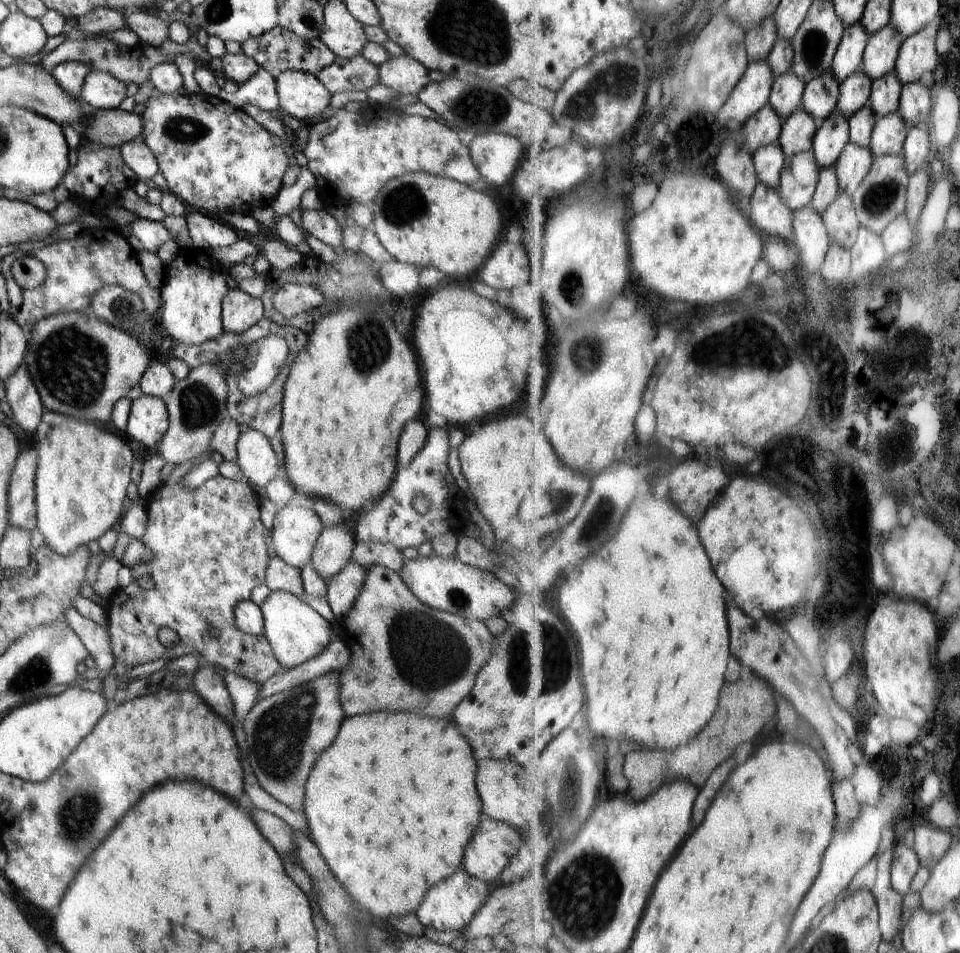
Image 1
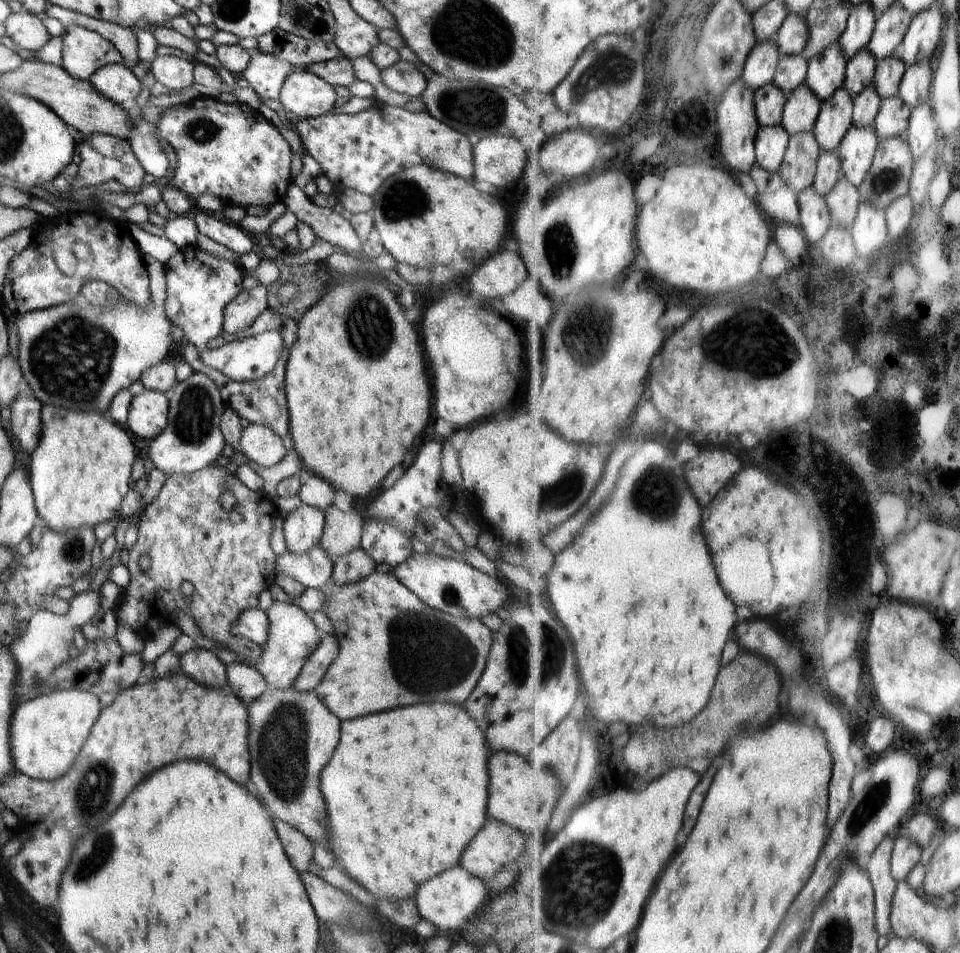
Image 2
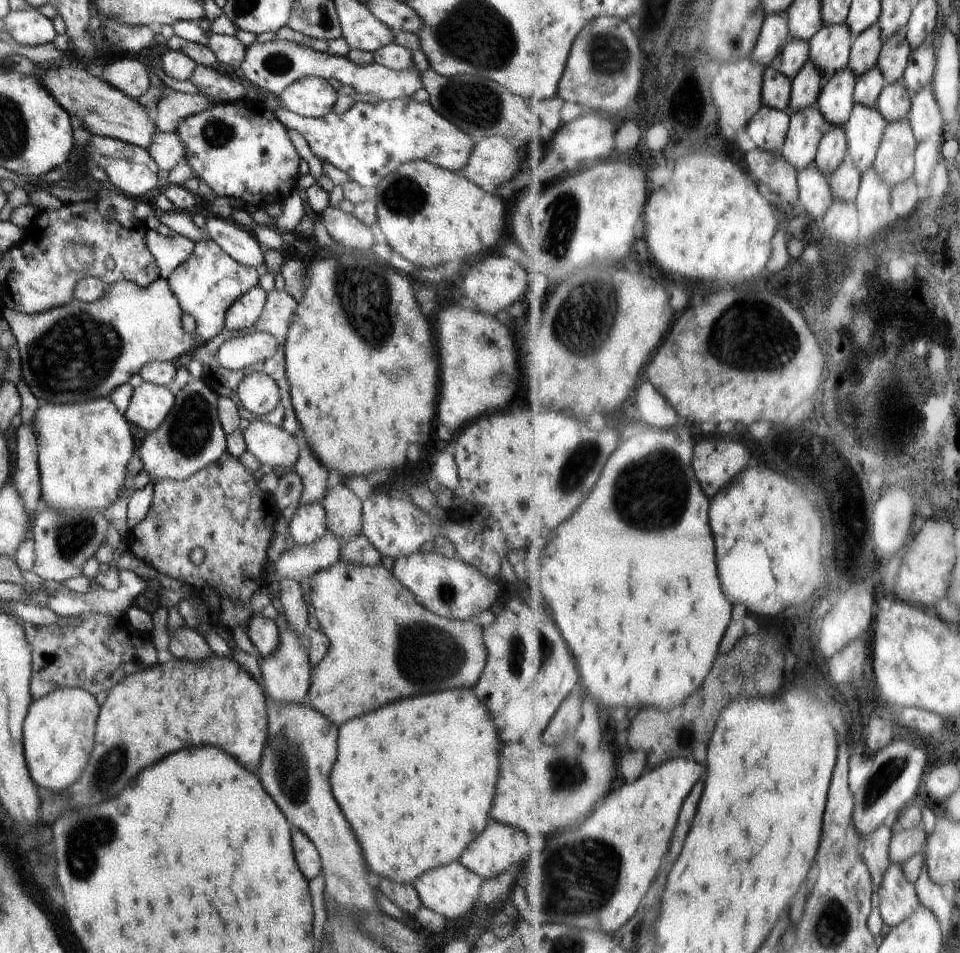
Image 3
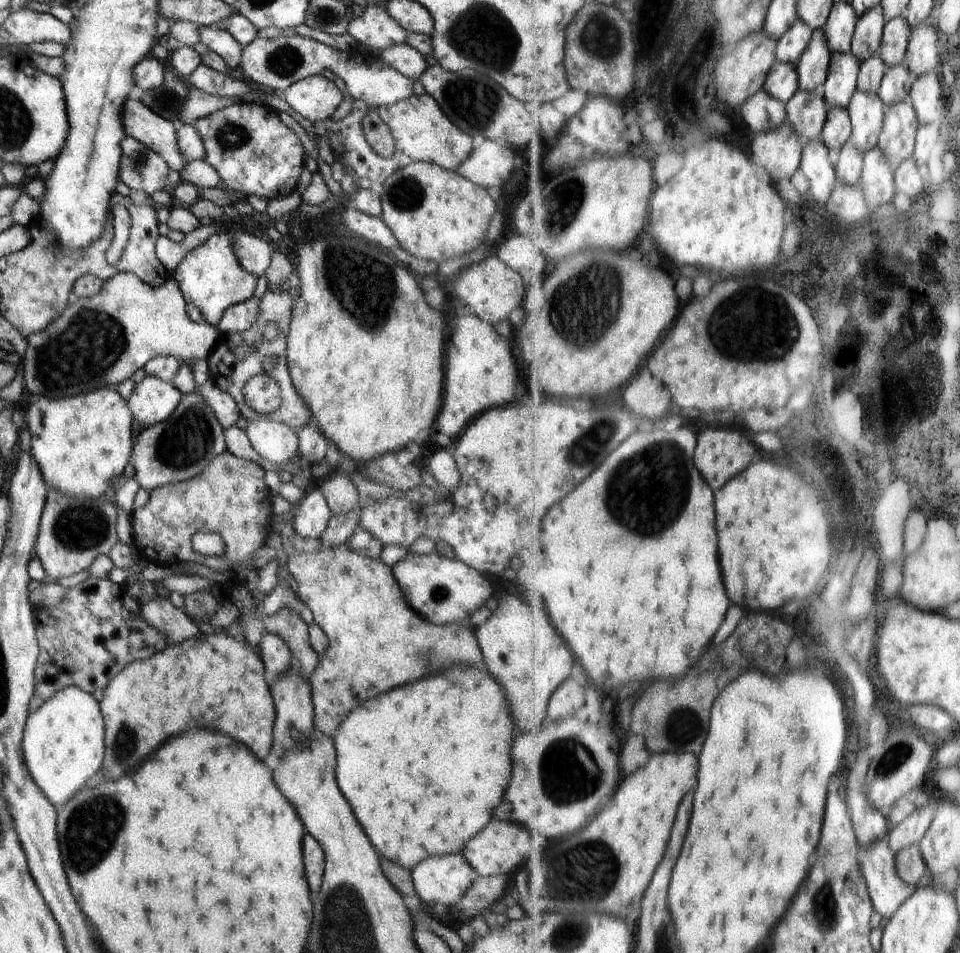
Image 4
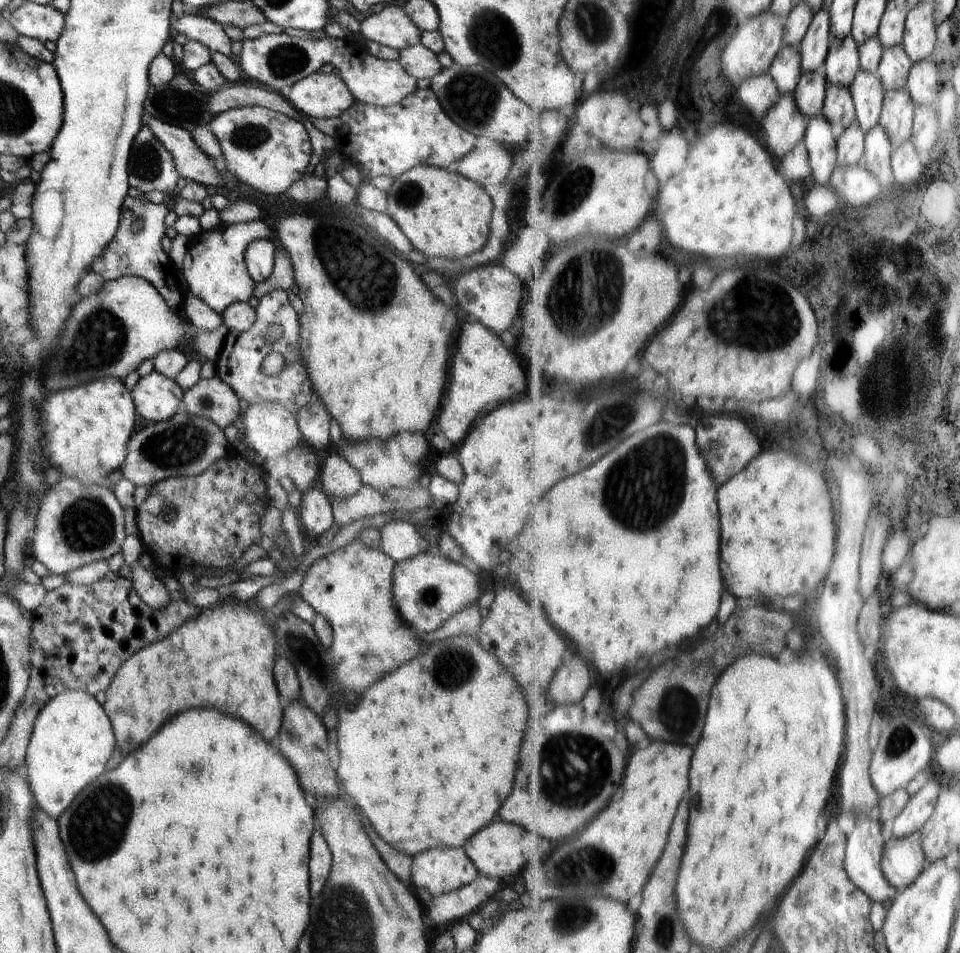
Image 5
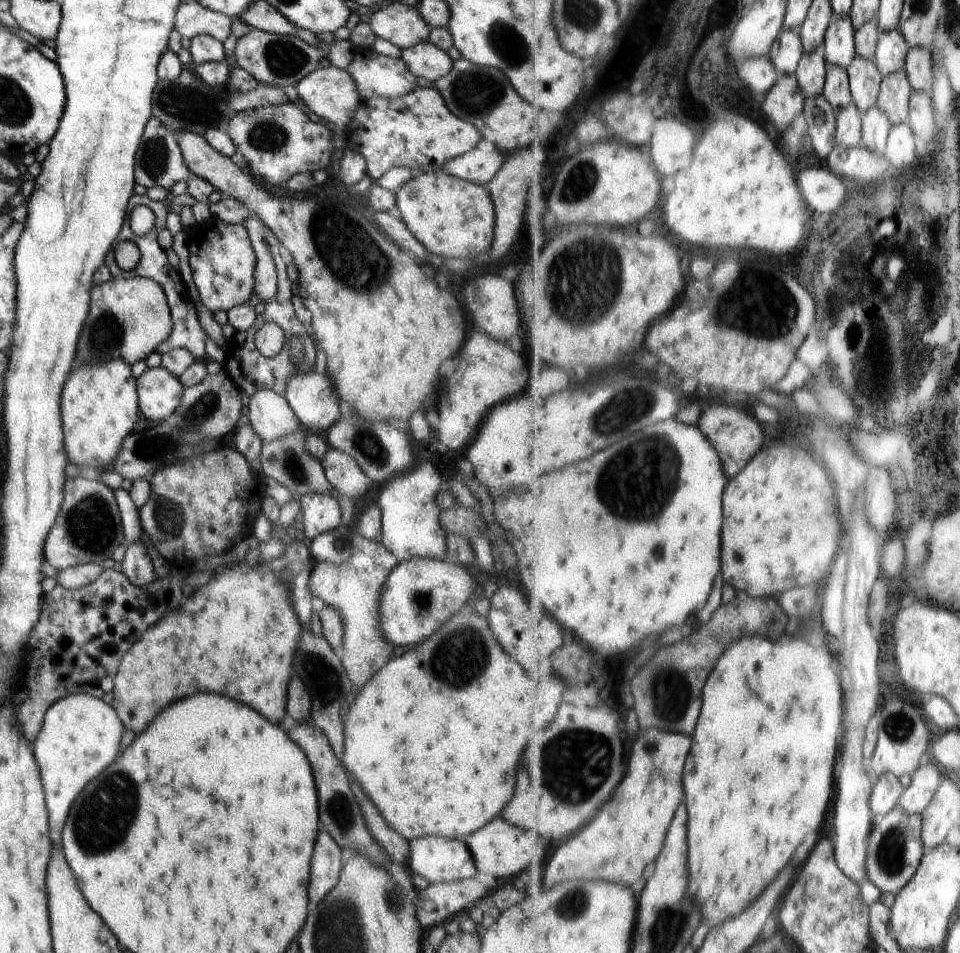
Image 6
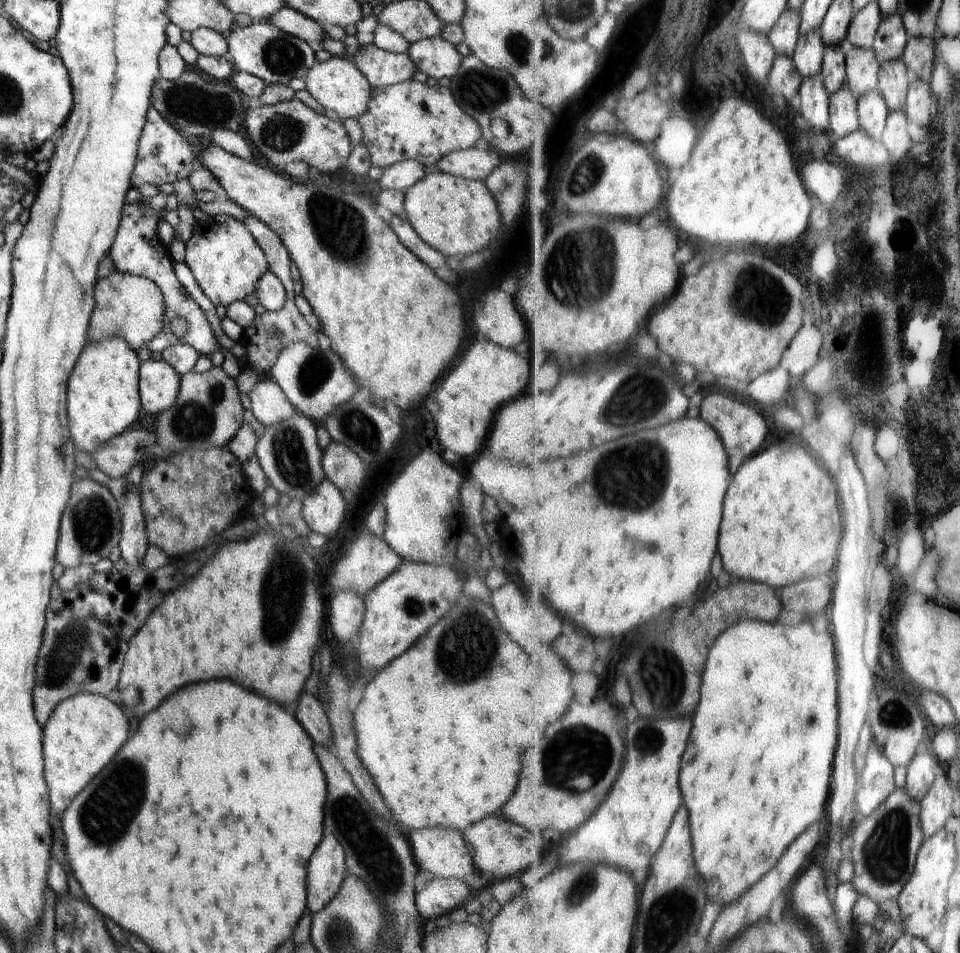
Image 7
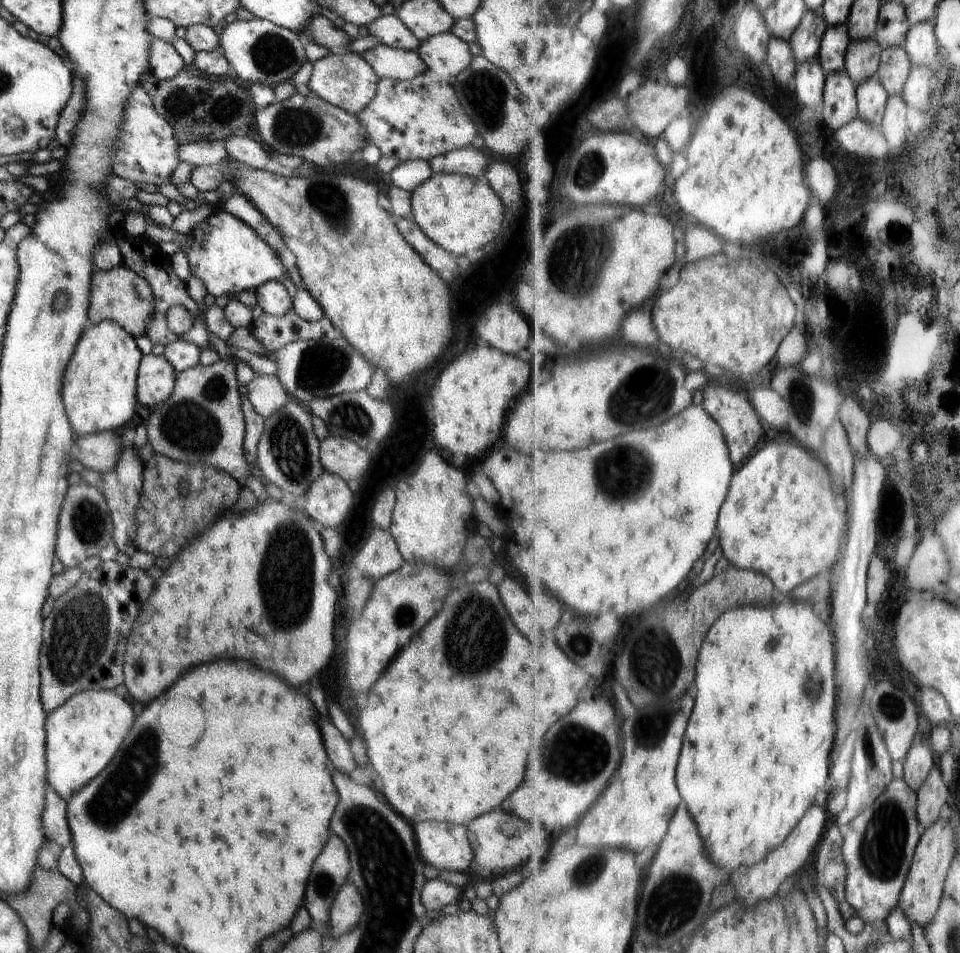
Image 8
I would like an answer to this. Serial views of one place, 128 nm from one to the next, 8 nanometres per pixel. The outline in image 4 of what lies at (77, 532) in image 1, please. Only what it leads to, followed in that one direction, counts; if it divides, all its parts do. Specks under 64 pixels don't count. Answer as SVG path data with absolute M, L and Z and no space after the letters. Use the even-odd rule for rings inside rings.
M106 387L88 394L70 398L32 398L28 405L26 422L30 424L31 454L39 466L45 484L60 490L64 496L76 498L102 498L112 490L115 479L122 475L132 456L132 422L128 401L115 388Z

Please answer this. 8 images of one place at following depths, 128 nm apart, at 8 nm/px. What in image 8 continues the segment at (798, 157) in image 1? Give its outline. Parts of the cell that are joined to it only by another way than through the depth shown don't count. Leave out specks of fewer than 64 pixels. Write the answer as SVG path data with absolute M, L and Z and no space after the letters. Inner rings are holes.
M821 10L821 13L805 13L800 28L796 30L796 34L791 40L800 63L804 62L804 60L810 60L810 62L819 61L823 39L830 27L823 10Z

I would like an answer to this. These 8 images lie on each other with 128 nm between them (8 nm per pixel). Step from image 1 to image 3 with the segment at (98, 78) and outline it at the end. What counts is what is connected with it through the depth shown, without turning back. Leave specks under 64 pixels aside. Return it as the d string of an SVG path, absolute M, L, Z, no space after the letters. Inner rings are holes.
M120 55L104 65L102 80L136 100L150 88L149 73L144 62L136 58L123 58Z

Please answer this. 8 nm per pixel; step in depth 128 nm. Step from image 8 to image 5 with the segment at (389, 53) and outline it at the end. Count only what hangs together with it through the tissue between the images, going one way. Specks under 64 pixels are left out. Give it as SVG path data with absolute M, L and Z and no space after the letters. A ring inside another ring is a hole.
M285 33L248 36L243 39L240 50L240 68L250 83L259 84L273 91L284 92L299 80L318 72L324 64L331 64L338 70L344 84L355 101L372 106L390 106L398 104L405 96L416 92L417 80L412 78L398 61L389 61L370 56L358 50L347 40L336 38L310 39L291 37Z

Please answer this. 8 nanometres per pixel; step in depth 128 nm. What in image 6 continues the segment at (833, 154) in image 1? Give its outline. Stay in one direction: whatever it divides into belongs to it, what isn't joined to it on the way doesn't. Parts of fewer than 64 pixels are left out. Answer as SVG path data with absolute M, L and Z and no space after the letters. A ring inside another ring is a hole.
M834 11L834 18L826 35L826 46L823 50L827 62L832 66L849 70L852 62L858 58L856 31L852 16L840 16Z

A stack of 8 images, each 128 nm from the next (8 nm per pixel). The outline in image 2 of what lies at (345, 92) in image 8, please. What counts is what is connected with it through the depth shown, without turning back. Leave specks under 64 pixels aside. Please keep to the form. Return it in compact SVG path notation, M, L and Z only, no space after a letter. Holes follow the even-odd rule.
M297 70L286 76L279 104L300 118L316 118L335 107L338 96L334 87L311 72Z

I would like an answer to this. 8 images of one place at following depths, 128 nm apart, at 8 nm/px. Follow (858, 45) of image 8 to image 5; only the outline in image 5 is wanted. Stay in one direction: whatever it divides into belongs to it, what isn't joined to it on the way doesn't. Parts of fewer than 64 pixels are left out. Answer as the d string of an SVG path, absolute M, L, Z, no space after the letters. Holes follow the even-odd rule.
M866 70L858 72L858 78L851 89L857 110L857 121L868 134L876 126L880 126L887 90L879 75Z

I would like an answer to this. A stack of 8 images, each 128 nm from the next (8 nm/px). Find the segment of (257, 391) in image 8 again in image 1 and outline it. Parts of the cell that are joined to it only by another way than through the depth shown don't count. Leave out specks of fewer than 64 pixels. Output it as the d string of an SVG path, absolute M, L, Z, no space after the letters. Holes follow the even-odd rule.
M252 428L240 436L237 462L251 480L250 486L264 488L281 475L278 456L274 453L270 440Z

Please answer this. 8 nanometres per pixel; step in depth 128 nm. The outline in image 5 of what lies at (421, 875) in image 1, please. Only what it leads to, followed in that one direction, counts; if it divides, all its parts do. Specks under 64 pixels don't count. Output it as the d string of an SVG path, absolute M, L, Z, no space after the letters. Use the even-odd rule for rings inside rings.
M453 637L436 641L424 654L416 656L414 660L406 662L404 666L388 672L382 676L378 682L374 682L366 692L360 696L361 700L358 706L350 713L344 713L342 710L337 714L337 742L333 749L334 764L337 769L337 776L342 780L346 792L354 796L374 830L394 846L398 852L406 852L406 856L416 856L426 852L426 848L436 848L436 846L452 846L460 848L475 832L488 826L495 818L498 817L500 806L504 800L510 796L512 786L514 786L516 766L518 766L518 754L520 754L520 744L524 736L522 726L528 722L528 702L520 690L520 684L512 678L508 668L500 664L500 660L482 648L482 644L477 639L468 637ZM516 690L518 690L518 702L522 712L526 714L516 714Z

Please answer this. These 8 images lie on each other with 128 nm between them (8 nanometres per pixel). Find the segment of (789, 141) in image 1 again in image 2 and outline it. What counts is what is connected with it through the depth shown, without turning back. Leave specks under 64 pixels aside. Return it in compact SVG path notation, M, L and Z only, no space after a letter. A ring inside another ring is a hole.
M808 83L797 88L796 92L789 96L783 118L783 125L788 129L790 136L800 132L814 134L822 105L820 98L814 94Z

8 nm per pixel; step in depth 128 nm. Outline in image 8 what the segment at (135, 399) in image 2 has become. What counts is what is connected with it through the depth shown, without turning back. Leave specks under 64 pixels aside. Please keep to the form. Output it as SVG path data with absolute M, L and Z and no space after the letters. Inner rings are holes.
M142 355L137 376L138 401L150 409L155 409L170 398L175 384L174 367L163 355Z

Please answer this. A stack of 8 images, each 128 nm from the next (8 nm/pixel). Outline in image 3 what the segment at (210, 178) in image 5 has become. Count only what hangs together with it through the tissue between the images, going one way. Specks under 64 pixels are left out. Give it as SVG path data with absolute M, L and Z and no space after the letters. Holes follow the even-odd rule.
M79 65L50 66L38 68L36 72L40 84L68 112L75 127L84 128L95 136L118 139L146 150L152 146L152 138L158 131L153 115L124 92L90 75Z

